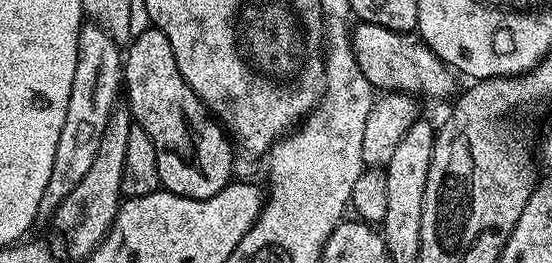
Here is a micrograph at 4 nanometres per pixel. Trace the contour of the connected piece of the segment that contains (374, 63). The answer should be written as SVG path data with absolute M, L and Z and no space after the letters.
M361 21L353 29L353 46L361 71L376 92L402 93L412 97L428 95L431 99L448 100L456 94L456 72L441 57L437 57L437 53L433 53L431 46L418 34L385 29L376 23Z

